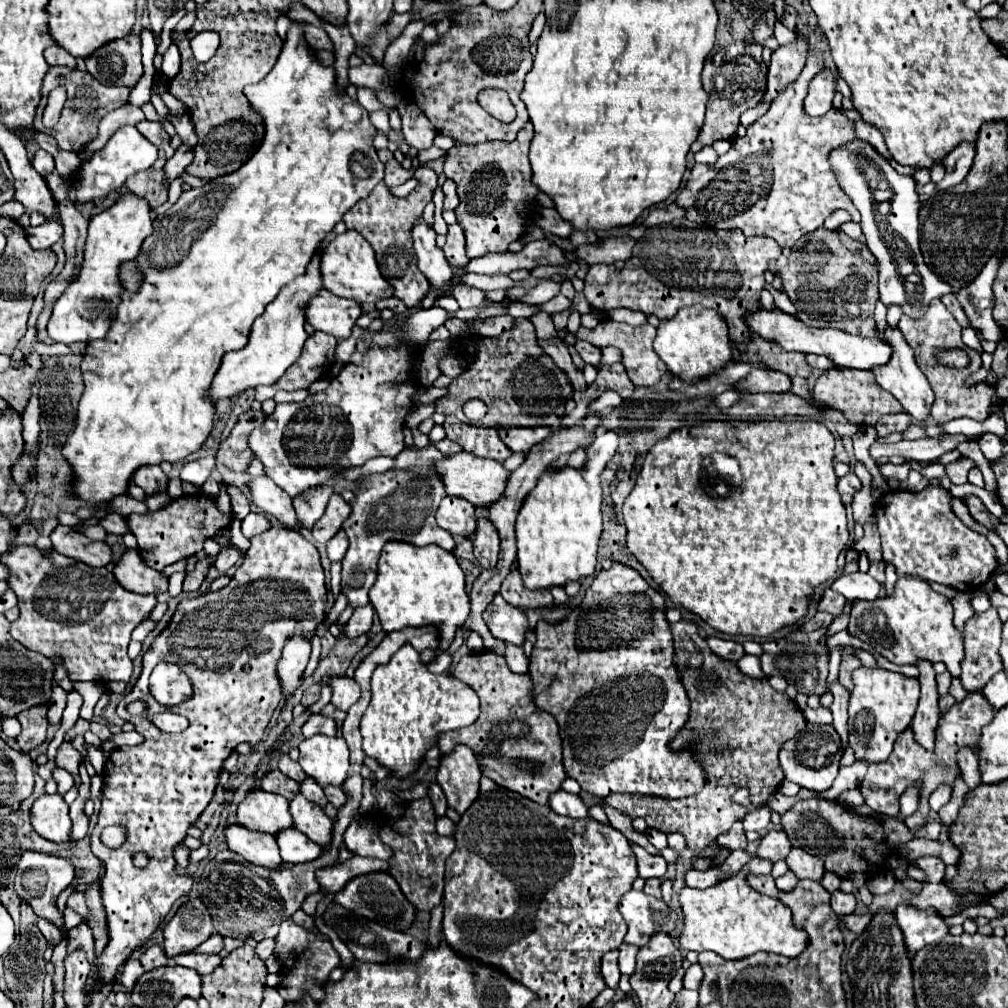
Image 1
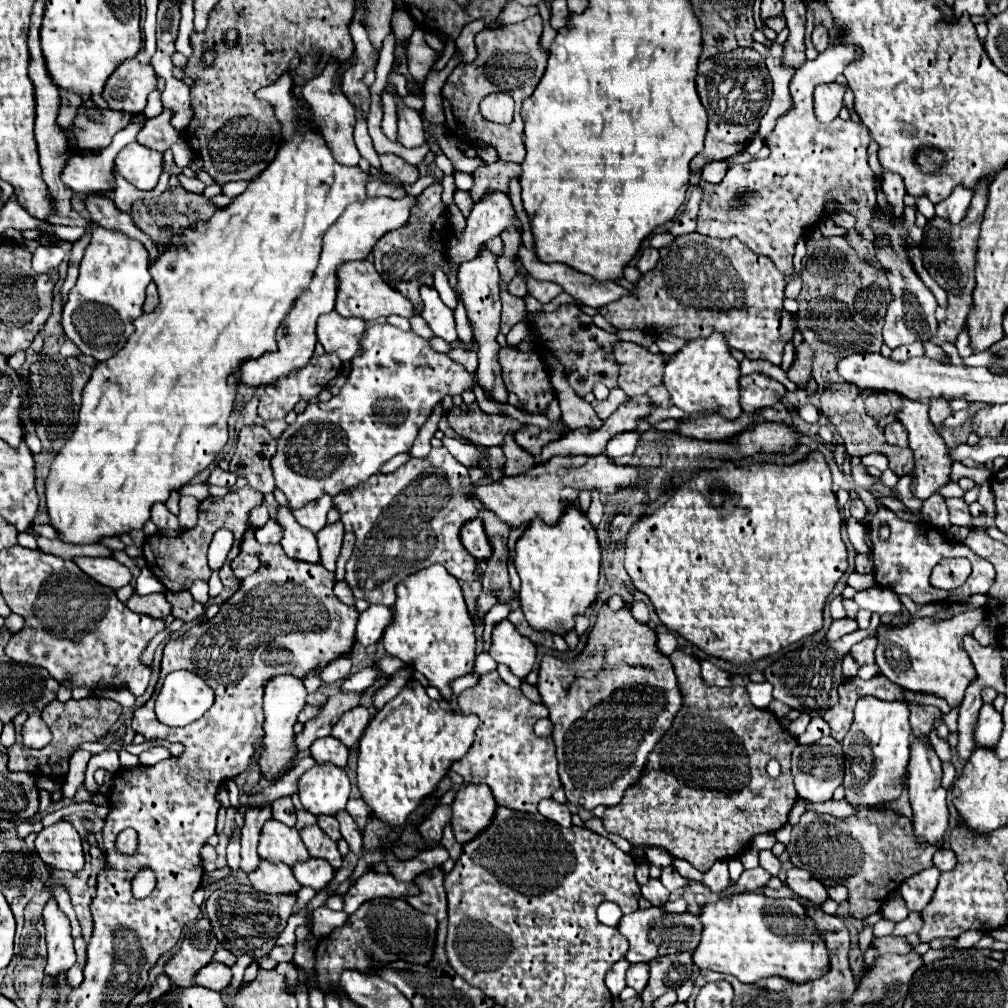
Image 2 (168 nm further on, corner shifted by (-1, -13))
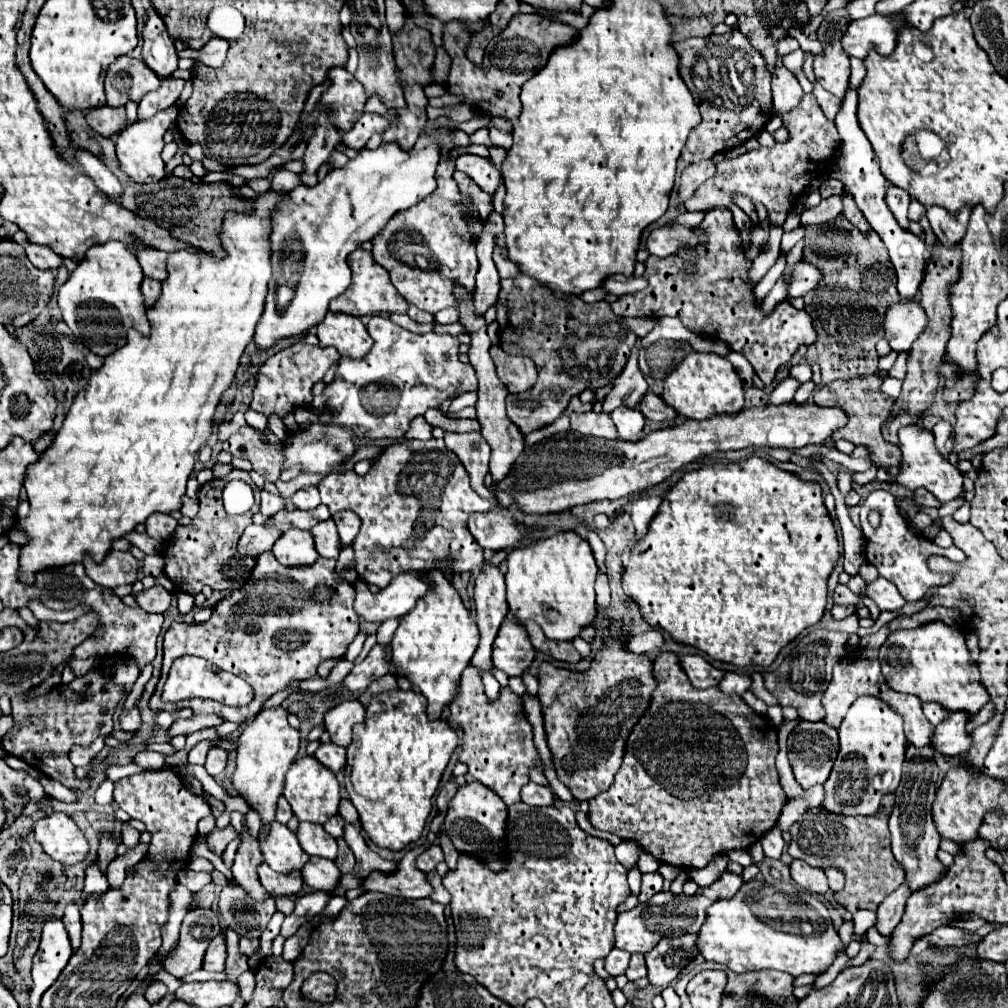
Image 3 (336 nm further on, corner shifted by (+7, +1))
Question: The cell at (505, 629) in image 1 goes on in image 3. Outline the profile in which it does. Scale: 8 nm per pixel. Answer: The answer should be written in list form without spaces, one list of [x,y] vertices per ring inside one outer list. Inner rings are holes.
[[[505,618],[493,644],[493,664],[507,676],[523,676],[535,658],[527,630],[513,618]]]

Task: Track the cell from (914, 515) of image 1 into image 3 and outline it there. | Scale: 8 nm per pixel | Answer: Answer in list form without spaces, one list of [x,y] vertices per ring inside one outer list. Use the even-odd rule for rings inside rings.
[[[875,490],[863,502],[863,506],[861,506],[861,530],[863,530],[863,536],[865,536],[867,562],[871,562],[879,570],[879,574],[883,578],[887,578],[889,582],[893,582],[897,586],[897,590],[905,598],[905,602],[917,602],[917,600],[925,598],[925,594],[927,594],[927,590],[931,586],[943,586],[943,584],[953,580],[951,574],[937,574],[937,572],[929,570],[929,566],[927,566],[929,556],[937,554],[937,556],[945,556],[945,558],[949,558],[953,562],[963,562],[963,558],[965,558],[965,554],[955,546],[939,548],[931,540],[927,540],[923,536],[917,536],[909,528],[907,520],[901,516],[901,512],[897,510],[895,496],[891,492],[887,492],[887,490]],[[871,510],[879,512],[879,518],[881,518],[877,528],[873,528],[869,524],[867,516],[869,516]]]

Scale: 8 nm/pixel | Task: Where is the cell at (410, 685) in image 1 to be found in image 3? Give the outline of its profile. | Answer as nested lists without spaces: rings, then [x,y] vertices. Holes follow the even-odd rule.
[[[389,690],[373,696],[365,724],[355,726],[353,742],[347,748],[347,766],[345,766],[345,788],[349,792],[349,800],[359,812],[359,822],[367,832],[369,840],[379,848],[403,850],[409,844],[421,838],[427,816],[431,814],[431,798],[439,788],[441,776],[449,764],[453,750],[457,748],[457,732],[445,720],[431,722],[425,714],[427,700],[417,692],[405,690]]]

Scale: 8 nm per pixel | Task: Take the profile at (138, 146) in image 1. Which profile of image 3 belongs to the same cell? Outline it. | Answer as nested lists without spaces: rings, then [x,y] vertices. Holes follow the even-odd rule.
[[[171,106],[159,114],[155,114],[155,118],[147,118],[147,122],[133,122],[129,124],[117,138],[117,160],[123,166],[123,172],[139,184],[149,184],[149,182],[159,182],[165,178],[165,162],[161,160],[161,150],[165,146],[163,142],[163,134],[167,132],[167,128],[171,124],[177,122],[177,108]]]

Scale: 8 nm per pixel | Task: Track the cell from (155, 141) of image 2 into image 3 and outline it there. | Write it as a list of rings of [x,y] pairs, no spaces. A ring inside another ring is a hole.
[[[167,78],[161,82],[161,88],[151,92],[151,94],[145,94],[143,100],[139,102],[139,118],[145,120],[145,118],[151,118],[155,116],[157,112],[173,106],[181,94],[185,86],[185,80],[177,80],[177,78]]]

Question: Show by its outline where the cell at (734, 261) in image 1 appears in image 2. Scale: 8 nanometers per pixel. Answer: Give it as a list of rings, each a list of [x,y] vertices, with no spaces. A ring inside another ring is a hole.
[[[691,232],[677,236],[669,246],[659,250],[659,264],[643,274],[633,290],[623,294],[619,300],[605,304],[599,308],[599,314],[617,330],[621,328],[633,328],[641,332],[657,334],[673,334],[679,338],[699,338],[709,336],[711,332],[721,332],[729,346],[735,350],[741,350],[745,358],[749,360],[769,360],[771,364],[781,364],[783,346],[787,340],[793,338],[795,324],[791,322],[791,314],[783,308],[783,290],[785,290],[785,278],[783,274],[767,260],[767,256],[759,256],[751,252],[745,244],[741,244],[737,238],[729,240],[713,240],[715,246],[707,242],[705,236]]]

